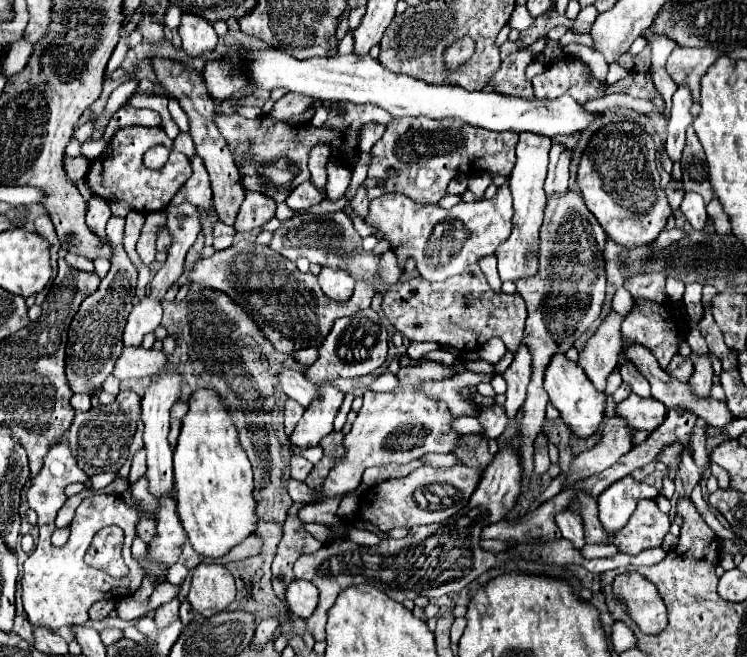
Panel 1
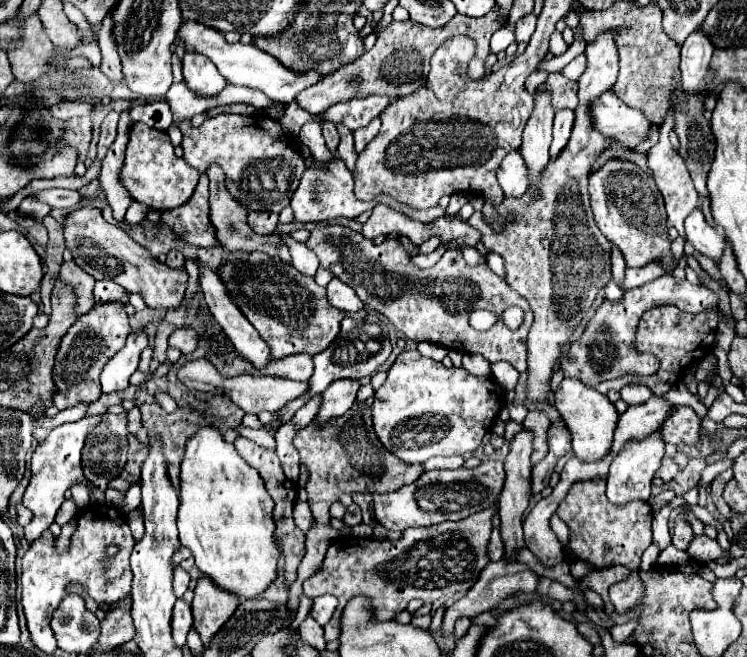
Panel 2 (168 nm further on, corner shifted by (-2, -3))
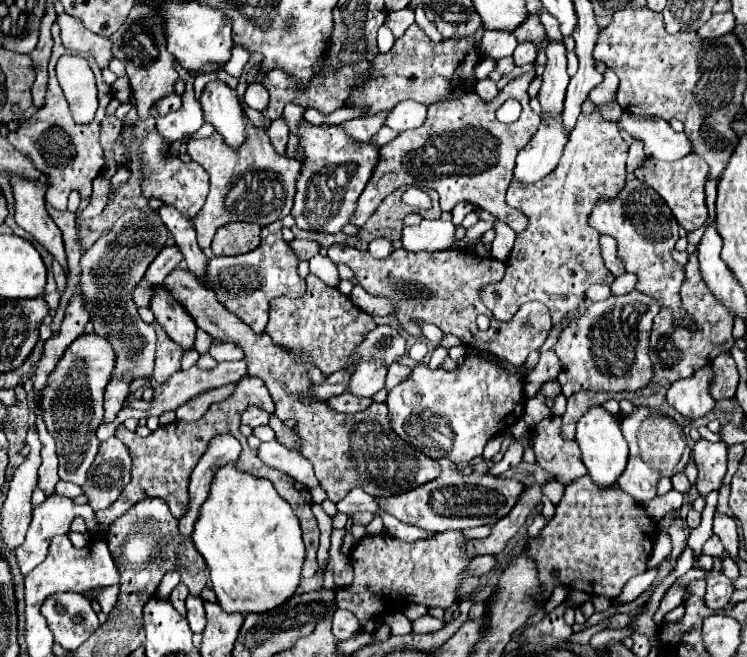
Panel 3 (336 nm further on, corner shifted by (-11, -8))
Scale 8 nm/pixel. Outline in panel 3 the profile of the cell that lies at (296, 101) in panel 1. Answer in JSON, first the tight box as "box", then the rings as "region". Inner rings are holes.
{"box":[346,24,484,116],"region":[[[412,24],[392,46],[390,52],[378,54],[376,62],[372,62],[372,70],[368,76],[356,84],[350,90],[350,96],[346,100],[346,108],[360,108],[364,110],[364,116],[378,114],[384,110],[394,108],[400,100],[416,100],[426,106],[436,104],[440,100],[452,100],[456,94],[470,92],[474,84],[478,82],[474,76],[476,62],[480,56],[480,44],[482,44],[484,28],[480,28],[476,34],[468,38],[446,38],[438,44],[434,44],[422,28]]]}

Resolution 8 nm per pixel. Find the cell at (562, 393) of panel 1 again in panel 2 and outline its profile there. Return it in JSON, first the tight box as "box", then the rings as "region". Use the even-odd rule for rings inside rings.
{"box":[555,379,619,461],"region":[[[563,379],[559,389],[555,391],[555,407],[559,409],[563,421],[567,423],[571,437],[573,437],[573,453],[579,461],[599,461],[611,451],[613,431],[617,427],[619,413],[615,405],[595,389],[583,385],[575,379]]]}

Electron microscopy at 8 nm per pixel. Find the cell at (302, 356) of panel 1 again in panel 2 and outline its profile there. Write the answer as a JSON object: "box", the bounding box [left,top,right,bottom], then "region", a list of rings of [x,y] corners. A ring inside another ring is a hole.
{"box":[249,353,314,379],"region":[[[305,353],[291,355],[279,361],[271,361],[265,369],[253,369],[249,375],[253,377],[272,376],[287,379],[309,379],[314,371],[312,356]]]}

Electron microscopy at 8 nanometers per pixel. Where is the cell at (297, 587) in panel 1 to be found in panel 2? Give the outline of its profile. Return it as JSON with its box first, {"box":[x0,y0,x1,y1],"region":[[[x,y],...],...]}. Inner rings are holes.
{"box":[311,595,337,625],"region":[[[323,595],[323,597],[313,599],[313,611],[311,613],[319,625],[327,625],[335,613],[335,607],[337,607],[337,599],[333,595]]]}

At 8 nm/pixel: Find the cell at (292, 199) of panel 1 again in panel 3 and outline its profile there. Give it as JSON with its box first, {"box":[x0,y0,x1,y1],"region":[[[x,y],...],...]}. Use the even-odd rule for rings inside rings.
{"box":[292,126,378,234],"region":[[[320,126],[300,128],[298,134],[300,144],[306,152],[306,160],[298,178],[292,216],[296,220],[296,226],[302,230],[336,234],[346,224],[350,224],[352,214],[356,212],[356,200],[360,196],[360,188],[354,184],[346,186],[346,178],[360,178],[360,166],[376,166],[378,146],[348,138],[338,126],[330,126],[328,130]]]}

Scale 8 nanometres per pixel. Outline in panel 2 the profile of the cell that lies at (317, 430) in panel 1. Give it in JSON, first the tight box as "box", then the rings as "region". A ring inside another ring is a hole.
{"box":[315,379,361,423],"region":[[[339,379],[339,381],[331,383],[323,391],[321,409],[315,417],[315,421],[325,423],[329,419],[343,415],[347,409],[351,409],[351,405],[355,403],[355,395],[357,395],[359,387],[361,387],[359,379]]]}

